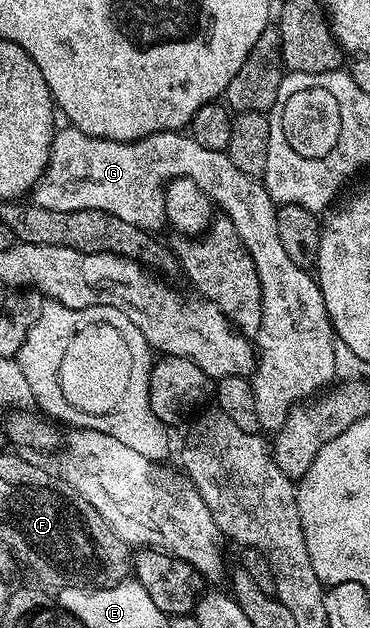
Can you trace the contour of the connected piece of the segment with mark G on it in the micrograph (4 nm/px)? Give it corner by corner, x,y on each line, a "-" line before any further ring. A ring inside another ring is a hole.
74,127
60,128
55,134
53,143
51,144
51,154
49,155
49,163
47,169
41,175
41,179
36,183
33,190
34,204
41,207
49,207
49,211
81,211
82,209
100,209
109,215
113,215
117,219
125,219
125,223
133,223
133,227
141,227
148,231
159,231
155,229
164,228
167,212
165,211
165,199
163,191
168,181
174,177
188,177
193,179
193,183
197,183
197,187
201,187
201,191
205,191
205,195
217,206
218,212
222,216
228,217
233,223
233,227
237,227
237,235
241,235
241,239
245,243
245,247
249,251
249,255
253,259
253,263
257,267
257,275
261,283
261,295
263,296
263,314
261,315
261,327
259,328
259,336
257,338
257,360
255,362
255,372
251,374
249,380
253,387
253,400
257,403
257,419
260,426
264,430
278,431
285,423
288,413
296,408
300,403
306,402
308,399
314,398
316,395
322,394
336,380
334,367
334,353
337,344
335,330
331,327
331,320
325,311
325,299
319,290
319,282
308,270
297,267
297,263
293,263
293,259
289,259
289,254
285,251
280,237
277,235
277,215
276,204
267,194
267,188
263,186
262,180
245,175
245,171
237,171
237,167
233,167
233,163
227,158
224,151
209,151
209,147
201,147
201,143
197,143
190,135
183,131
172,131
169,133
154,133
148,137
143,137
139,141
114,141
113,139
101,139
93,135
85,135
80,129

